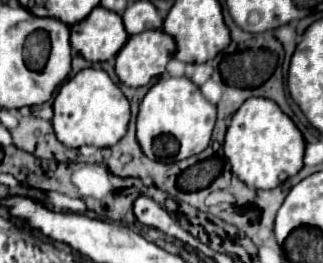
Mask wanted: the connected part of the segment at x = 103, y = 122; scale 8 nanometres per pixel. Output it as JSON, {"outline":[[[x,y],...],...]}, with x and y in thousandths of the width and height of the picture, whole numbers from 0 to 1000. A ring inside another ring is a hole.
{"outline":[[[257,262],[226,300],[201,308],[170,369],[164,392],[164,490],[176,529],[201,559],[344,559],[356,551],[387,506],[406,452],[399,384],[375,354],[375,338],[344,308],[344,293],[319,262]]]}

